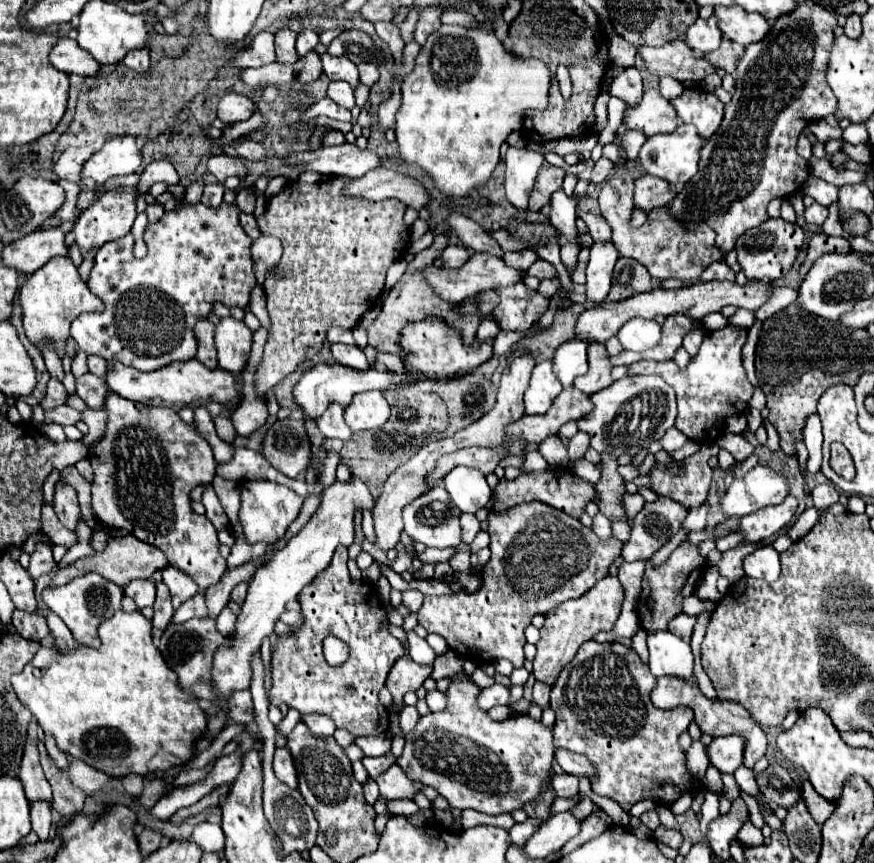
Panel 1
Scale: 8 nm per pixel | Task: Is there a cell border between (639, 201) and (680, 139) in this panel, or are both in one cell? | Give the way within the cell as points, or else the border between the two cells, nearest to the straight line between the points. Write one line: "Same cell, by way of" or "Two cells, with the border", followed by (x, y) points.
Two cells, with the border (645, 174), (661, 177), (663, 180), (669, 181), (671, 184), (678, 185), (679, 187)

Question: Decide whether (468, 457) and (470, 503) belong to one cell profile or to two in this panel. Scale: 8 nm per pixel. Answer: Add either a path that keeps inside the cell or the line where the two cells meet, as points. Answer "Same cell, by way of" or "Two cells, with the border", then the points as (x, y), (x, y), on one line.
Two cells, with the border (441, 483), (443, 478), (454, 467), (460, 465), (465, 465), (466, 467), (478, 469), (478, 471), (481, 471), (486, 476)

